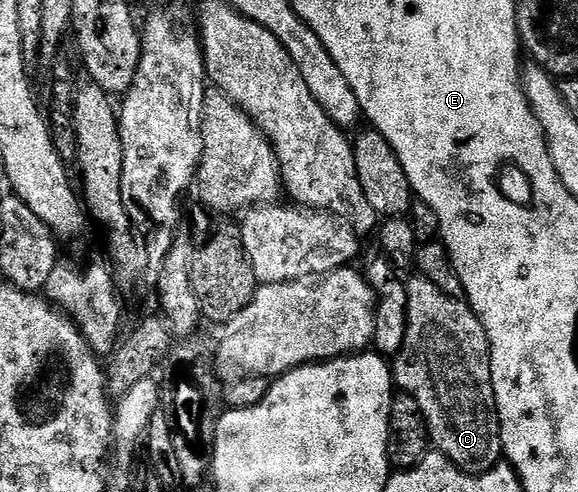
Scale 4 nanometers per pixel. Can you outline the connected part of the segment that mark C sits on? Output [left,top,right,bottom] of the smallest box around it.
[390,274,504,476]

